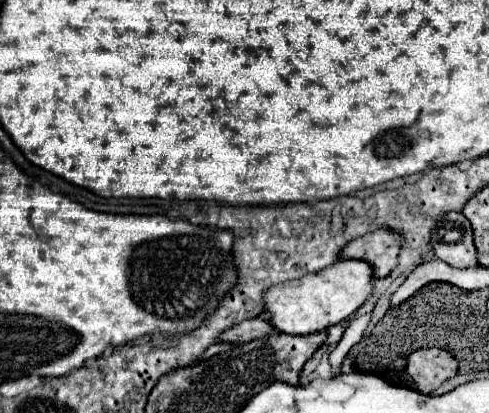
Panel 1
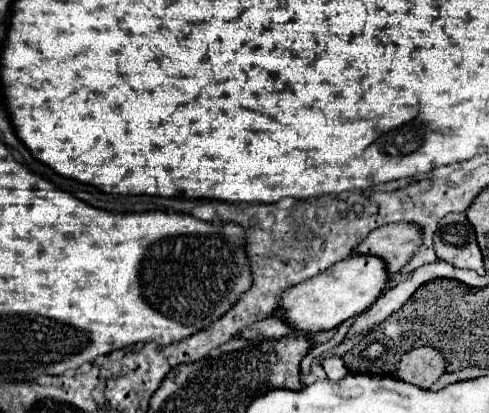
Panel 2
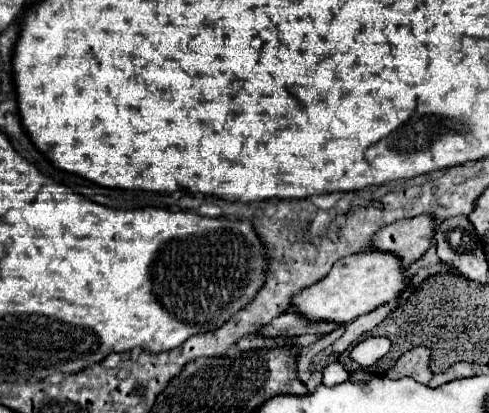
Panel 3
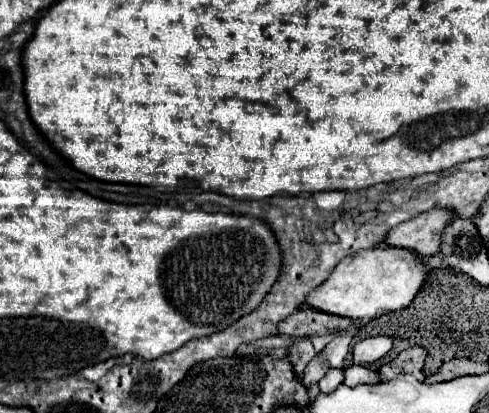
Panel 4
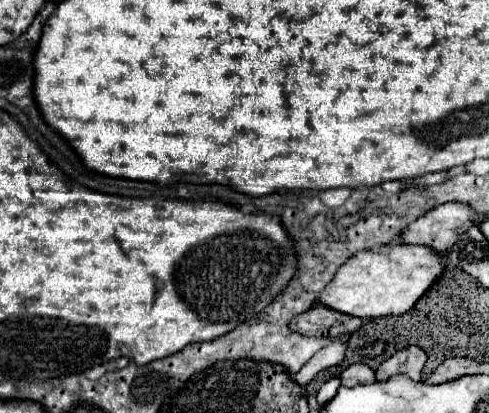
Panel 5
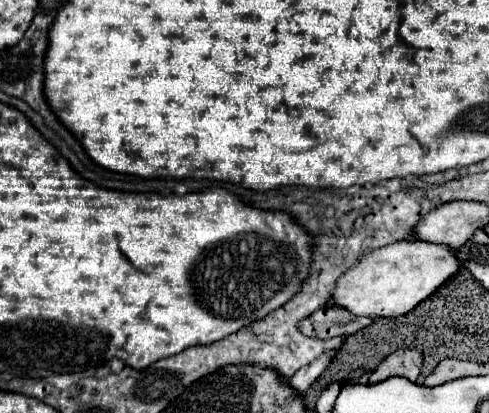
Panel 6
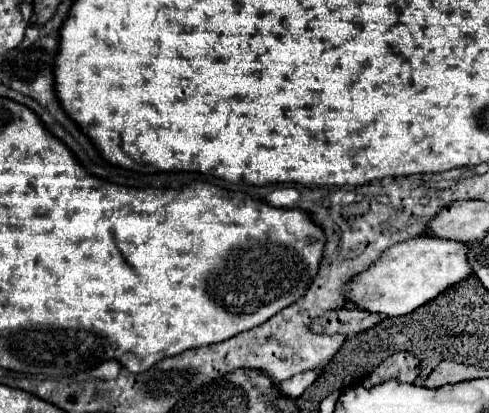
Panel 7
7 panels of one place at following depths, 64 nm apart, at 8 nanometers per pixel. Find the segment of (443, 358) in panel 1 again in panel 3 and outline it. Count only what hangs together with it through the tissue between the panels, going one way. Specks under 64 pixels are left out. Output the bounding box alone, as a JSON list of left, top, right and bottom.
[386,346,432,384]

